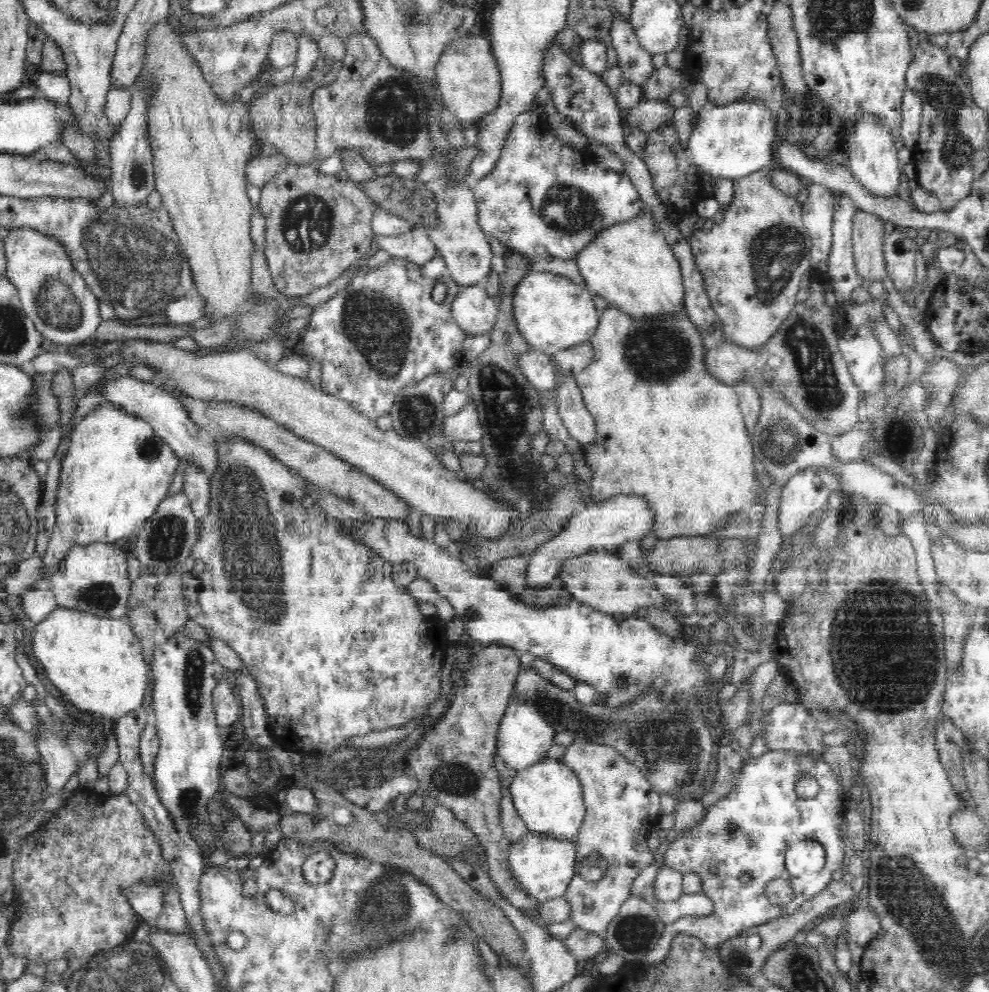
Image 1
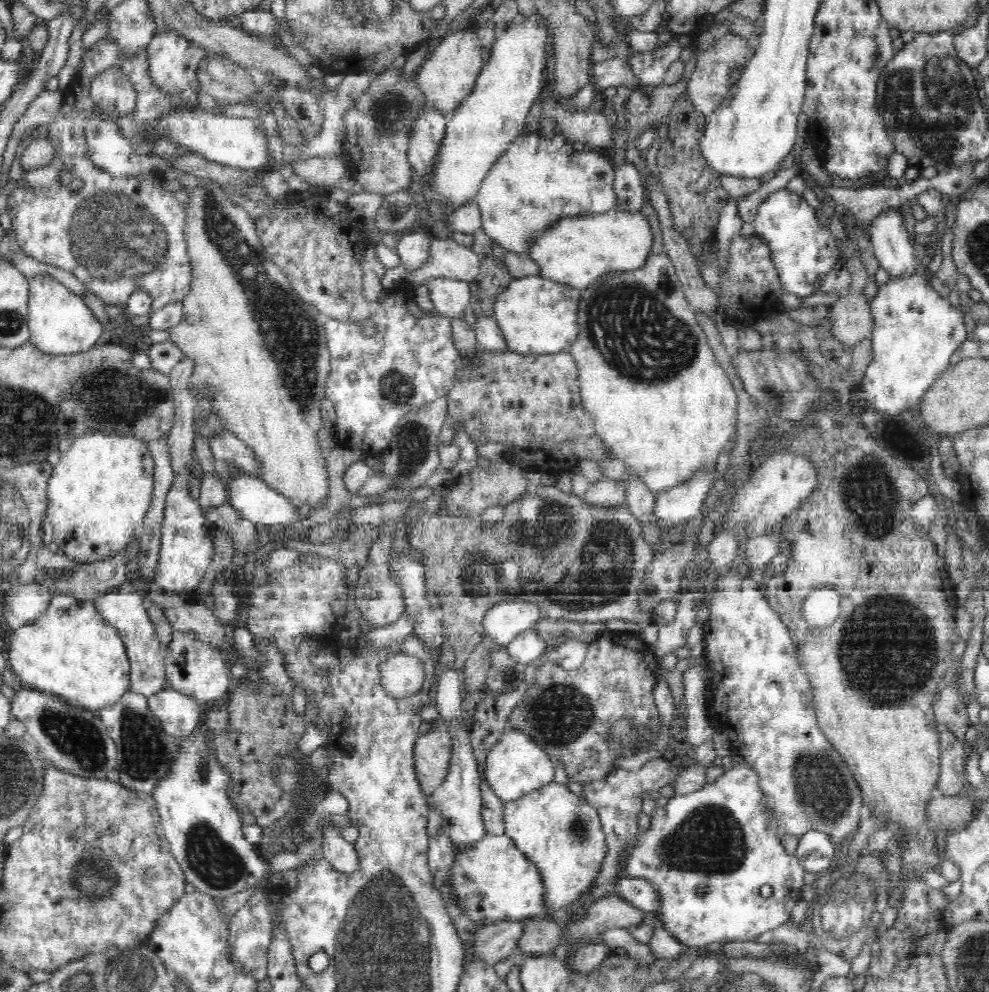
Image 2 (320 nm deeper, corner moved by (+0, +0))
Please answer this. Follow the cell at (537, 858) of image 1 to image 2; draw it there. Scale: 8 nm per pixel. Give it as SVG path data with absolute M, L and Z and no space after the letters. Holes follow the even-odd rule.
M484 835L469 849L455 854L453 867L449 870L451 892L457 898L457 904L466 911L467 917L477 926L494 925L502 920L521 920L547 910L546 885L540 875L538 865L528 859L526 853L516 848L510 836Z

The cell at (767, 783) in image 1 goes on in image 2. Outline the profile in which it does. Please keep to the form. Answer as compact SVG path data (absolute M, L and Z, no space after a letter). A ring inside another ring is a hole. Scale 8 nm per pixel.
M744 764L744 766L736 766L732 770L726 771L714 782L704 785L702 788L696 789L694 792L685 795L674 795L668 800L664 807L656 809L651 816L650 825L636 836L636 844L631 844L630 851L627 852L628 860L624 867L626 867L626 876L630 878L643 878L650 880L655 884L655 888L659 891L660 908L656 911L656 917L663 927L669 931L672 936L675 936L678 941L689 947L705 947L711 942L725 942L725 941L744 941L753 940L764 932L771 931L778 928L780 924L784 924L791 919L794 906L796 902L802 899L801 888L803 886L804 867L800 865L800 860L796 856L786 854L786 850L780 844L780 831L778 831L778 816L774 815L774 809L768 805L766 801L766 793L763 792L762 785L760 785L760 776L755 766L752 764ZM768 884L772 887L772 894L768 898L760 896L760 888ZM700 886L705 886L703 893L698 891Z

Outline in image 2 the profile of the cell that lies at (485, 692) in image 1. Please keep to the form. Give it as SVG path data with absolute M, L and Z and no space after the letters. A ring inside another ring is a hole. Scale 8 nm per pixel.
M443 723L440 727L432 727L426 734L420 734L415 742L414 765L416 770L416 778L419 780L422 792L428 797L436 788L442 784L443 778L448 776L448 768L450 768L452 737L447 731L447 726Z

